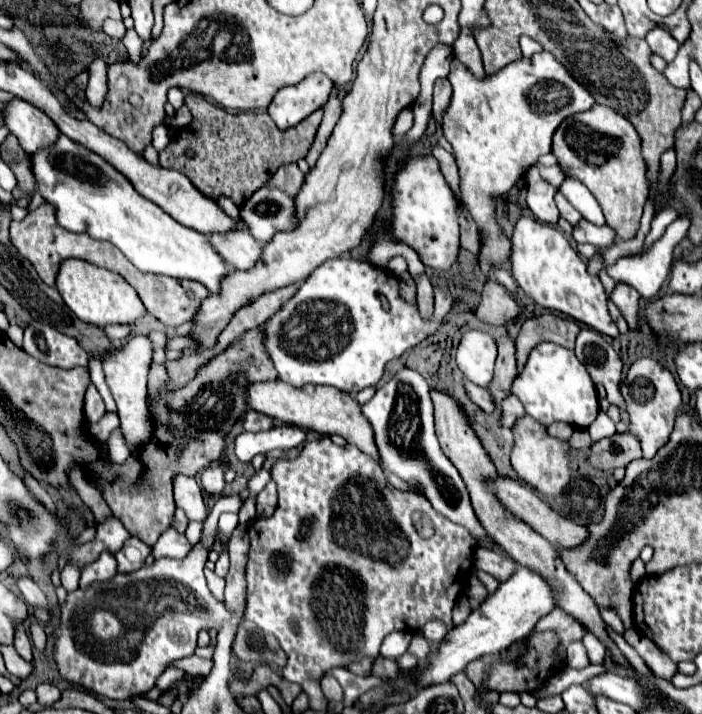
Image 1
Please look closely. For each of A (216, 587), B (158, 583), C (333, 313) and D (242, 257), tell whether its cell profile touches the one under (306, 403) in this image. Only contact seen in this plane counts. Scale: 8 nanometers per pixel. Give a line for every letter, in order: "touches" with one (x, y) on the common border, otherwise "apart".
A: apart
B: apart
C: touches (316, 384)
D: apart

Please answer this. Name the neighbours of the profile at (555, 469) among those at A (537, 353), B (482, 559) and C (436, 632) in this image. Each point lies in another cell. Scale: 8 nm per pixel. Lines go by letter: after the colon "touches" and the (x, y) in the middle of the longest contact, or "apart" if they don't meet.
A: touches (535, 420)
B: apart
C: apart

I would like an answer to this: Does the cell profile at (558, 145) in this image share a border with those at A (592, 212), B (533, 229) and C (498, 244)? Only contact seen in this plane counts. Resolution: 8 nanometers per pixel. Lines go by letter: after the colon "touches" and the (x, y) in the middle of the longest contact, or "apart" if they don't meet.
A: touches (591, 194)
B: apart
C: touches (563, 120)

